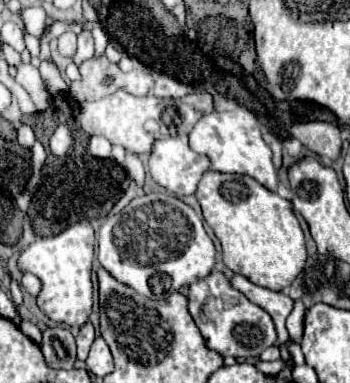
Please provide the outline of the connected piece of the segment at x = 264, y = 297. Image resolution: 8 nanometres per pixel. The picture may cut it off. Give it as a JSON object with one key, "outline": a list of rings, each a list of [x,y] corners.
{"outline":[[[235,275],[231,279],[231,285],[235,289],[239,289],[249,301],[253,301],[255,305],[259,305],[261,309],[265,309],[271,315],[271,319],[275,321],[275,327],[277,327],[277,335],[279,335],[277,347],[281,351],[281,357],[287,359],[289,357],[289,349],[287,349],[289,333],[287,333],[287,327],[285,327],[285,319],[293,309],[293,299],[289,295],[281,293],[281,291],[271,291],[271,289],[259,287],[243,275]]]}

